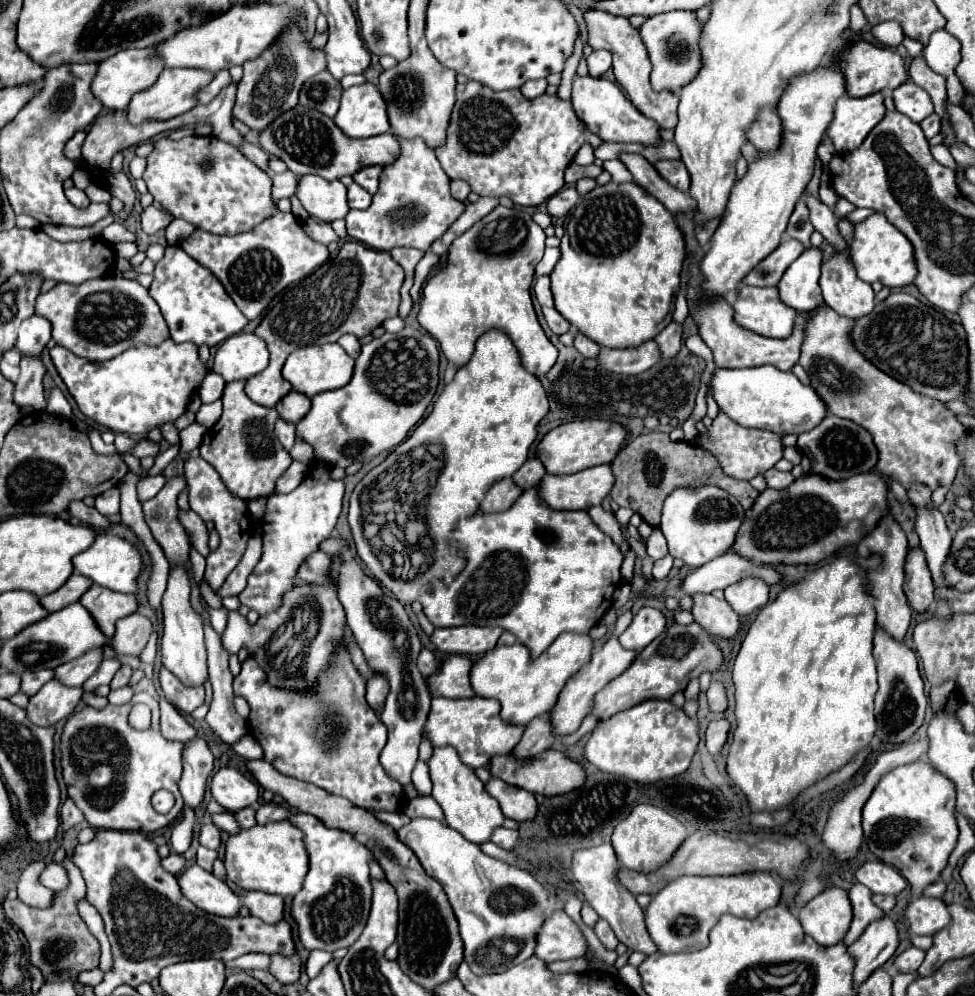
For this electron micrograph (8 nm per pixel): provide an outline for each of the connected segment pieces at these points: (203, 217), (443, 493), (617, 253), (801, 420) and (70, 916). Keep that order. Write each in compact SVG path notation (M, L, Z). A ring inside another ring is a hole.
M190 136L178 142L170 138L160 138L154 140L152 144L154 150L146 158L148 166L144 172L144 182L148 186L148 192L154 196L154 200L160 202L164 208L168 208L174 218L182 218L194 224L196 228L202 228L216 236L234 236L234 234L254 230L260 222L276 214L276 204L272 200L272 178L266 172L258 170L248 158L244 158L228 142L222 142L216 136L204 136L204 138Z
M492 328L488 330L486 334L482 334L476 342L476 350L472 354L472 358L462 366L458 368L454 380L450 384L446 384L446 388L442 390L440 398L436 400L430 416L426 416L426 420L410 434L408 440L404 440L394 452L390 452L390 456L378 464L376 468L372 468L360 482L358 486L354 488L352 496L350 496L350 514L348 514L348 522L350 522L350 528L352 528L352 536L354 536L354 544L356 544L356 552L360 556L360 560L366 564L366 568L370 570L372 578L378 580L384 588L388 588L400 602L404 604L412 604L418 600L420 592L424 586L430 586L432 582L436 580L442 580L442 582L452 582L460 572L462 568L466 566L466 560L462 556L462 548L458 546L458 538L456 538L456 526L460 520L472 516L476 510L478 510L478 504L482 502L482 498L486 496L486 492L490 490L492 484L500 482L502 478L508 478L512 476L526 460L528 460L528 450L530 450L530 444L534 442L536 438L536 426L538 422L548 414L548 398L546 398L546 392L540 384L540 380L526 372L526 368L522 366L522 360L518 356L518 350L514 348L512 340L502 334L502 330L498 328Z
M608 182L604 186L596 186L594 190L590 190L586 196L582 196L580 204L568 214L566 222L564 222L564 236L562 236L562 244L560 244L560 260L554 266L554 270L550 272L550 286L552 286L552 294L554 294L554 304L556 310L572 324L576 326L582 334L590 336L596 344L608 346L608 348L628 348L632 344L642 344L650 338L654 338L672 318L672 310L674 310L674 298L676 292L680 288L680 268L682 268L682 260L686 258L686 240L684 240L684 232L682 228L678 228L680 224L676 222L676 216L670 216L670 212L666 210L666 206L662 206L662 202L658 202L654 196L650 196L642 186L638 186L636 182Z
M774 366L742 370L716 368L712 372L708 392L716 400L718 408L736 424L744 428L770 430L780 436L806 432L826 414L826 406L818 400L818 394L810 386L804 386L792 372L782 372Z
M66 858L62 862L62 866L66 866L68 876L70 876L70 886L64 892L56 892L54 904L46 910L40 908L32 908L26 906L20 900L4 900L2 908L6 918L24 934L24 938L28 940L30 946L30 962L40 968L48 980L60 980L62 976L72 976L76 978L76 974L80 970L90 970L98 966L98 956L100 956L100 946L98 940L88 932L86 924L82 922L80 914L78 914L78 902L86 896L86 884L84 878L80 874L80 870ZM58 970L66 970L66 974L56 976Z

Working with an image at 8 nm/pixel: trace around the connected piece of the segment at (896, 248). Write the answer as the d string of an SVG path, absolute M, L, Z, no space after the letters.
M874 212L870 218L856 224L854 242L852 242L852 260L856 266L858 278L868 282L868 284L880 282L888 288L908 286L914 282L914 278L918 274L918 266L916 266L916 258L914 258L914 246L880 212Z

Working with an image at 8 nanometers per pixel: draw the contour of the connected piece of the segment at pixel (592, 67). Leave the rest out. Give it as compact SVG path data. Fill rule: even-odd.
M594 50L588 56L588 70L590 76L602 76L612 66L612 54L606 50Z

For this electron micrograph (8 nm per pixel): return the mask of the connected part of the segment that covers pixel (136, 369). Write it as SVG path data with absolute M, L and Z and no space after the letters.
M172 340L162 342L160 348L138 346L108 362L88 362L62 346L54 346L50 358L86 418L132 436L146 436L150 428L180 418L188 398L208 372L200 364L194 344L174 344Z

